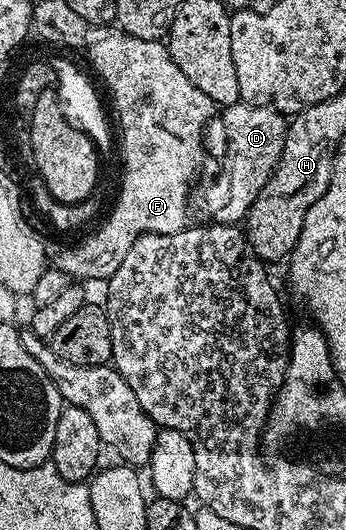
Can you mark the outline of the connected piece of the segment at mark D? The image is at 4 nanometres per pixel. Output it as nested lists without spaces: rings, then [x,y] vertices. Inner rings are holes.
[[[254,104],[224,105],[221,124],[225,127],[225,157],[217,177],[201,192],[205,212],[215,224],[240,225],[248,216],[259,190],[267,186],[279,158],[283,154],[283,142],[287,120],[274,108],[264,108]]]

